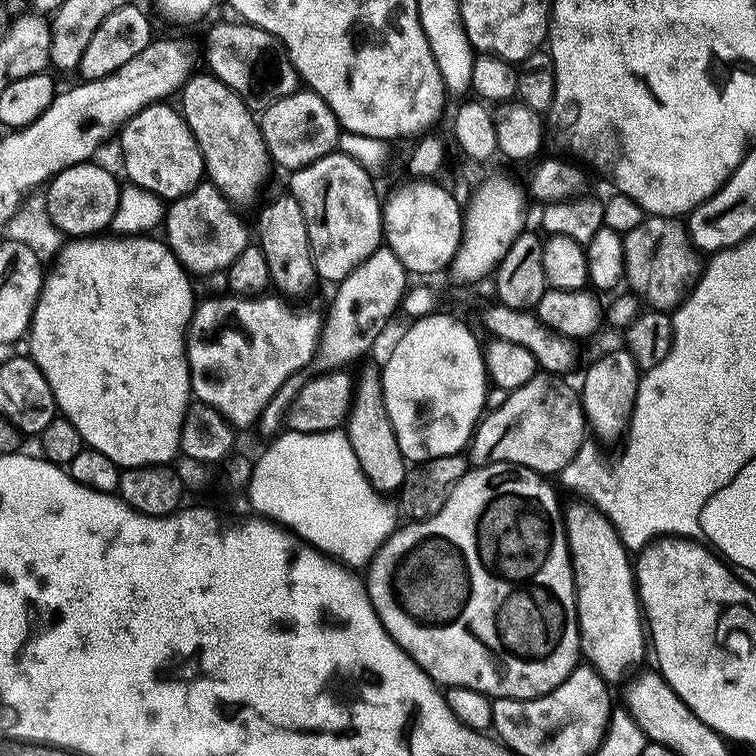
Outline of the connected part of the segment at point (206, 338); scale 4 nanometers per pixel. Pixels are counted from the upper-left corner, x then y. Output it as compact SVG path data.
M223 294L217 300L204 300L195 305L192 320L188 323L188 347L186 349L188 353L188 373L192 379L192 394L193 397L201 404L209 404L214 410L218 410L218 414L222 414L228 423L232 425L233 429L241 430L240 428L248 428L257 423L261 414L263 413L264 407L267 403L274 398L275 392L282 382L286 381L286 378L290 377L292 372L303 372L311 365L317 347L320 343L320 326L321 321L316 320L312 316L307 316L306 313L296 313L288 303L285 302L279 295L272 296L273 294L266 294L257 298L245 298L243 296L234 296L231 294Z

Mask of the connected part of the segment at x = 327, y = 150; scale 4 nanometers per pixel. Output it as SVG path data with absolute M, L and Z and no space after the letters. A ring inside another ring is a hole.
M297 90L294 94L278 98L278 102L259 113L258 123L271 163L281 164L287 170L305 168L337 151L342 133L330 106L326 106L321 96L311 90Z

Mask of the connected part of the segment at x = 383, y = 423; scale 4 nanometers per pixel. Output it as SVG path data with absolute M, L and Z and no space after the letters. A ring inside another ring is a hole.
M372 366L365 367L363 370L365 370L368 376L366 378L360 376L355 381L352 408L348 411L346 431L350 438L350 446L354 446L354 454L358 457L358 466L362 466L362 474L366 474L366 478L376 487L377 492L381 494L392 494L392 491L395 493L404 484L406 461L402 450L398 446L398 438L394 434L394 426L386 414L384 391L380 385L380 372Z

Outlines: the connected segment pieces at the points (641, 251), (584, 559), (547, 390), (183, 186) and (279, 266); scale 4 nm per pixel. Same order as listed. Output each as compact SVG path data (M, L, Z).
M645 215L642 226L623 233L624 280L649 309L675 310L692 291L702 271L702 256L692 244L688 229L670 216Z
M591 502L572 504L563 509L564 533L572 559L572 577L576 583L576 621L580 627L583 659L606 682L623 681L624 674L646 652L646 624L636 594L634 564L616 527Z
M537 374L534 378L530 378L530 382L526 382L526 386L518 386L511 389L508 393L508 397L502 403L499 408L489 411L487 415L481 419L477 424L475 432L472 434L470 441L470 460L473 465L479 466L481 464L517 464L518 466L526 466L530 470L539 472L541 474L549 474L548 472L556 472L556 474L563 473L563 470L568 463L574 458L574 454L578 454L580 447L586 443L586 421L584 418L584 405L581 397L567 384L567 379L561 378L556 374Z
M161 102L146 106L138 115L131 116L118 133L124 155L123 175L165 202L190 194L190 190L197 188L206 176L202 150L190 126L183 115L170 105Z
M284 194L278 200L272 201L261 212L258 246L270 266L272 284L280 287L279 291L285 297L304 296L318 284L310 250L310 238L306 230L306 218L302 214L302 206L298 206L298 202L291 194Z

